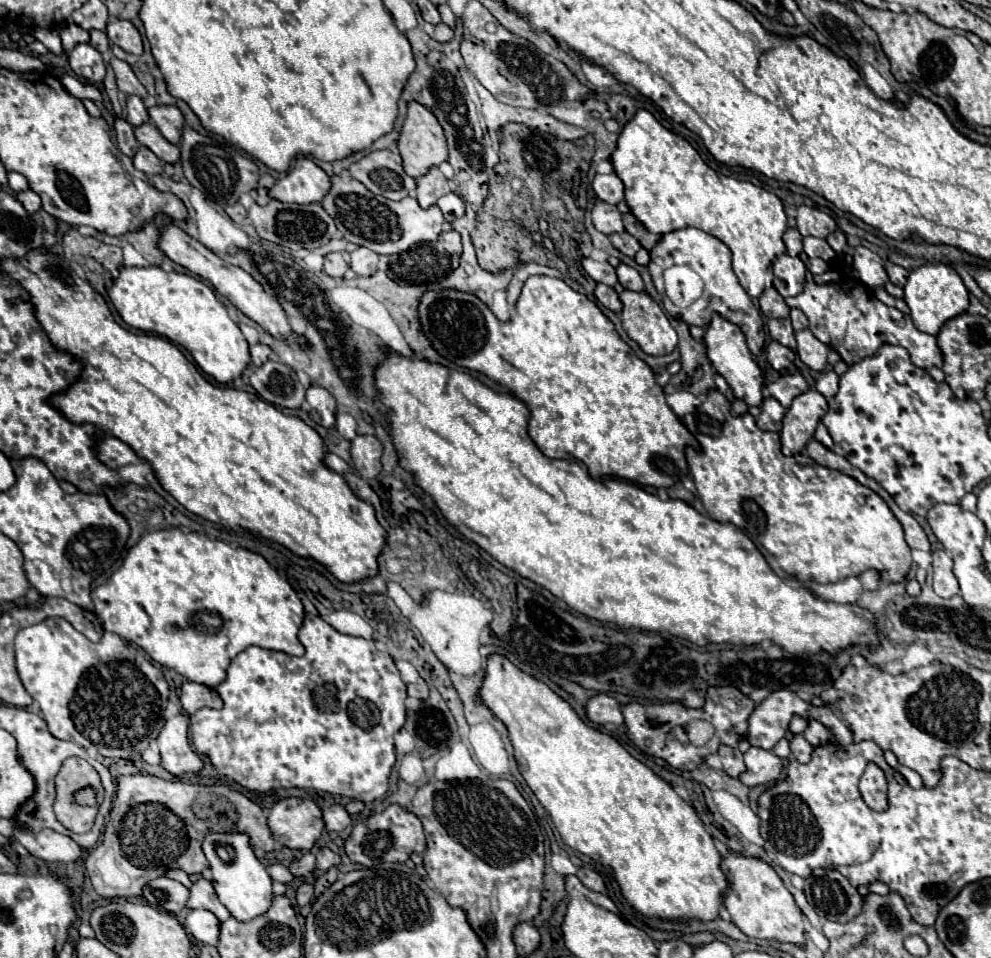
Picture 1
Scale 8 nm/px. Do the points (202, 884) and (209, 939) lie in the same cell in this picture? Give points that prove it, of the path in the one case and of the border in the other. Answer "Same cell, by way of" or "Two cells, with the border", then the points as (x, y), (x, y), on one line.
Two cells, with the border (189, 910), (208, 909), (208, 911), (212, 911), (212, 913), (216, 915), (216, 917), (221, 922)

